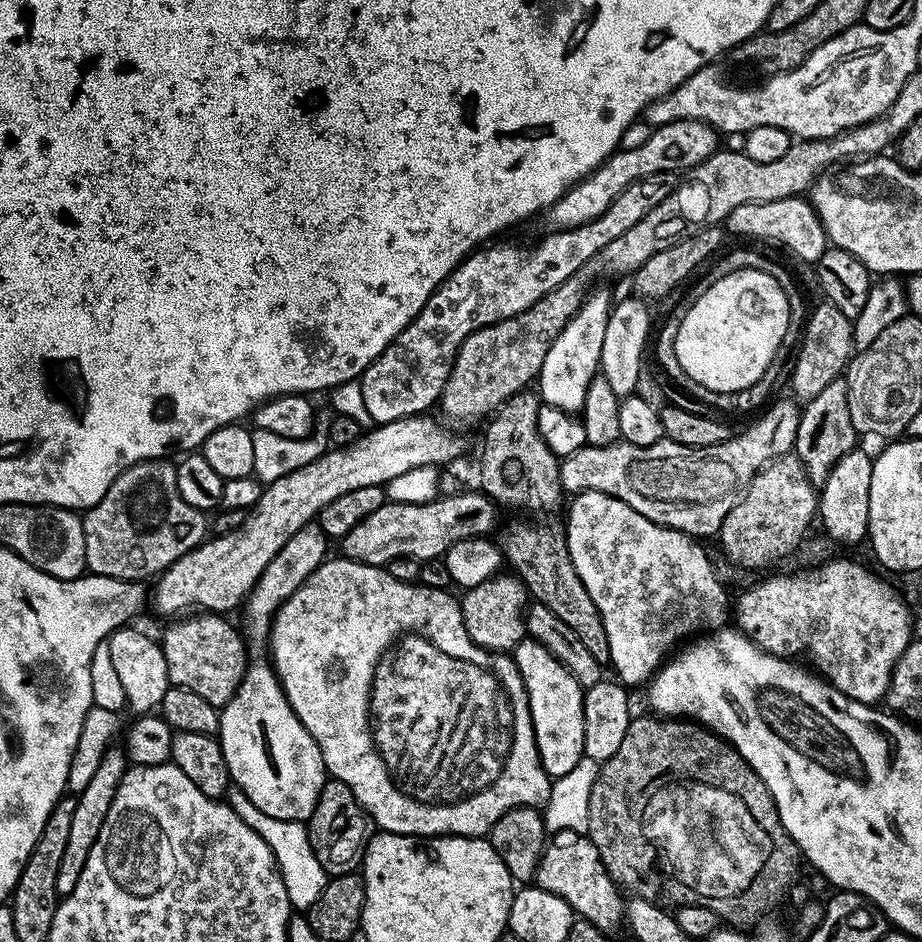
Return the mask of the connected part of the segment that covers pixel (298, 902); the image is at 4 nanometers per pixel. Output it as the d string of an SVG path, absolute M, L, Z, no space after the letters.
M235 786L229 787L226 800L232 805L232 809L264 839L266 846L270 846L276 859L276 869L280 871L280 877L286 886L286 894L290 898L293 909L312 908L314 902L318 902L324 885L328 883L330 877L325 872L322 862L318 862L318 858L314 854L314 846L310 846L307 823L270 818L270 814L262 814L262 810L258 810L258 806L254 806L254 802L250 802L250 798L246 798L244 791Z

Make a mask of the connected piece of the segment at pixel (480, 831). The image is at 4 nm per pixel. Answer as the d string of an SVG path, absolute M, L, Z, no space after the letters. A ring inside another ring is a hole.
M354 558L339 559L333 564L325 562L316 567L316 571L310 574L310 578L302 582L302 586L294 590L292 597L276 611L276 619L272 621L270 640L270 648L272 644L273 650L276 651L276 660L274 659L276 676L284 685L284 693L294 714L300 717L302 726L306 726L308 733L315 738L318 750L324 756L325 773L330 774L331 779L341 780L346 782L346 786L350 786L350 790L356 795L357 802L363 804L369 821L377 829L407 836L425 838L479 836L484 838L492 831L494 822L502 818L502 814L506 814L512 808L521 807L525 800L544 800L544 778L548 775L548 771L540 765L540 756L531 751L522 752L522 742L512 742L512 740L502 738L502 734L522 734L522 730L502 730L502 728L522 728L522 722L512 722L512 720L522 720L522 704L521 701L520 704L516 701L517 691L509 690L507 687L492 690L492 716L490 716L492 726L488 728L490 736L486 736L490 738L488 740L490 746L482 746L484 734L472 734L472 732L482 730L478 720L486 718L486 714L484 712L476 714L474 724L462 726L462 720L466 720L466 714L462 712L466 710L466 704L468 704L468 702L462 702L462 690L468 694L466 686L462 686L466 684L466 678L460 678L458 688L450 688L452 706L446 702L446 712L454 712L454 720L450 728L446 722L442 722L438 728L434 726L434 720L436 720L434 696L430 696L430 706L420 704L422 708L416 710L414 720L408 728L408 734L402 742L404 746L398 754L402 756L402 768L398 776L390 776L390 778L396 778L396 786L391 782L386 782L383 764L380 764L380 760L376 760L376 752L370 750L368 735L362 730L362 703L363 700L368 700L367 688L414 688L404 682L404 678L408 676L406 672L408 666L406 666L406 658L400 656L402 646L406 644L412 626L420 628L420 634L418 634L420 642L426 638L428 642L436 644L436 650L449 649L444 656L455 654L469 658L483 657L486 650L482 645L475 644L468 636L466 626L461 620L461 601L456 596L452 597L451 591L443 588L413 586L401 580L395 580L387 570L381 570L377 565L363 564ZM478 750L490 750L488 754L492 756L488 758L494 758L498 766L500 766L500 758L512 758L512 764L508 764L508 772L504 772L504 776L500 776L500 784L496 784L496 792L484 792L484 796L480 796L482 782L478 782L478 778L486 778L486 776L478 776L478 770L484 770L482 768L484 764L480 762L480 768L474 764L474 758L484 758L476 754ZM458 762L460 762L460 768L464 766L464 770L470 772L472 776L474 799L467 801L463 806L451 807L450 802L444 798L446 780L442 782L440 778L446 778L450 774L456 776Z

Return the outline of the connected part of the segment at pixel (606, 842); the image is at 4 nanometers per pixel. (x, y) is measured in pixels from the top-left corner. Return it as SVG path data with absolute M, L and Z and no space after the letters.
M637 715L626 730L626 738L622 738L622 746L618 746L617 752L609 760L600 764L600 773L594 782L594 790L590 790L590 818L588 819L588 831L586 833L592 845L598 850L610 878L621 889L632 891L633 897L641 900L659 901L660 896L660 872L656 869L658 856L655 851L646 843L642 831L642 821L646 802L654 798L659 788L673 783L677 778L683 778L688 782L697 784L709 784L730 790L730 794L740 796L742 802L754 814L754 822L763 828L781 828L780 819L776 813L776 803L766 790L762 778L738 754L734 745L723 740L721 736L711 732L702 724L697 724L687 718L657 718L655 715Z

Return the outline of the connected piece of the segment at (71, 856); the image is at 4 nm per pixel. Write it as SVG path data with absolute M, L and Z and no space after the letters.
M109 747L105 753L90 786L76 796L74 818L70 821L70 838L66 842L66 854L62 854L62 866L58 866L57 897L63 898L80 887L80 879L86 866L86 858L90 858L90 850L94 842L98 842L98 834L102 830L102 822L106 822L106 814L110 814L110 802L114 802L114 794L122 782L125 772L130 767L129 757L123 747Z

